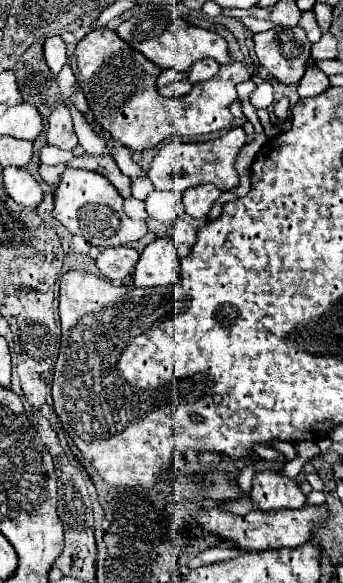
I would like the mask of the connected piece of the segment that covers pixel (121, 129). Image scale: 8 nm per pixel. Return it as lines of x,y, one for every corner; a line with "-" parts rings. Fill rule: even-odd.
110,29
90,31
82,41
78,41
68,63
76,75
80,89
86,95
94,123
98,123
102,129
108,123
110,137
132,151
156,147
170,135
204,135
230,127
234,121
230,103
238,97
234,87
240,81
250,79
248,69
242,63
234,61
232,65
222,65
220,73
214,75
214,79
196,83
188,95
176,99
164,97
156,89
156,79
162,69
132,49
128,43
124,43

